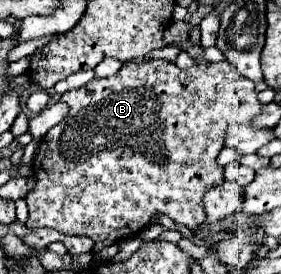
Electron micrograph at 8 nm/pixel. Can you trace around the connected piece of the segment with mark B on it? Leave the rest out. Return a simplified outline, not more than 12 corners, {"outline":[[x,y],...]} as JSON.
{"outline":[[151,59],[63,93],[27,229],[95,243],[195,229],[229,125],[229,61]]}

